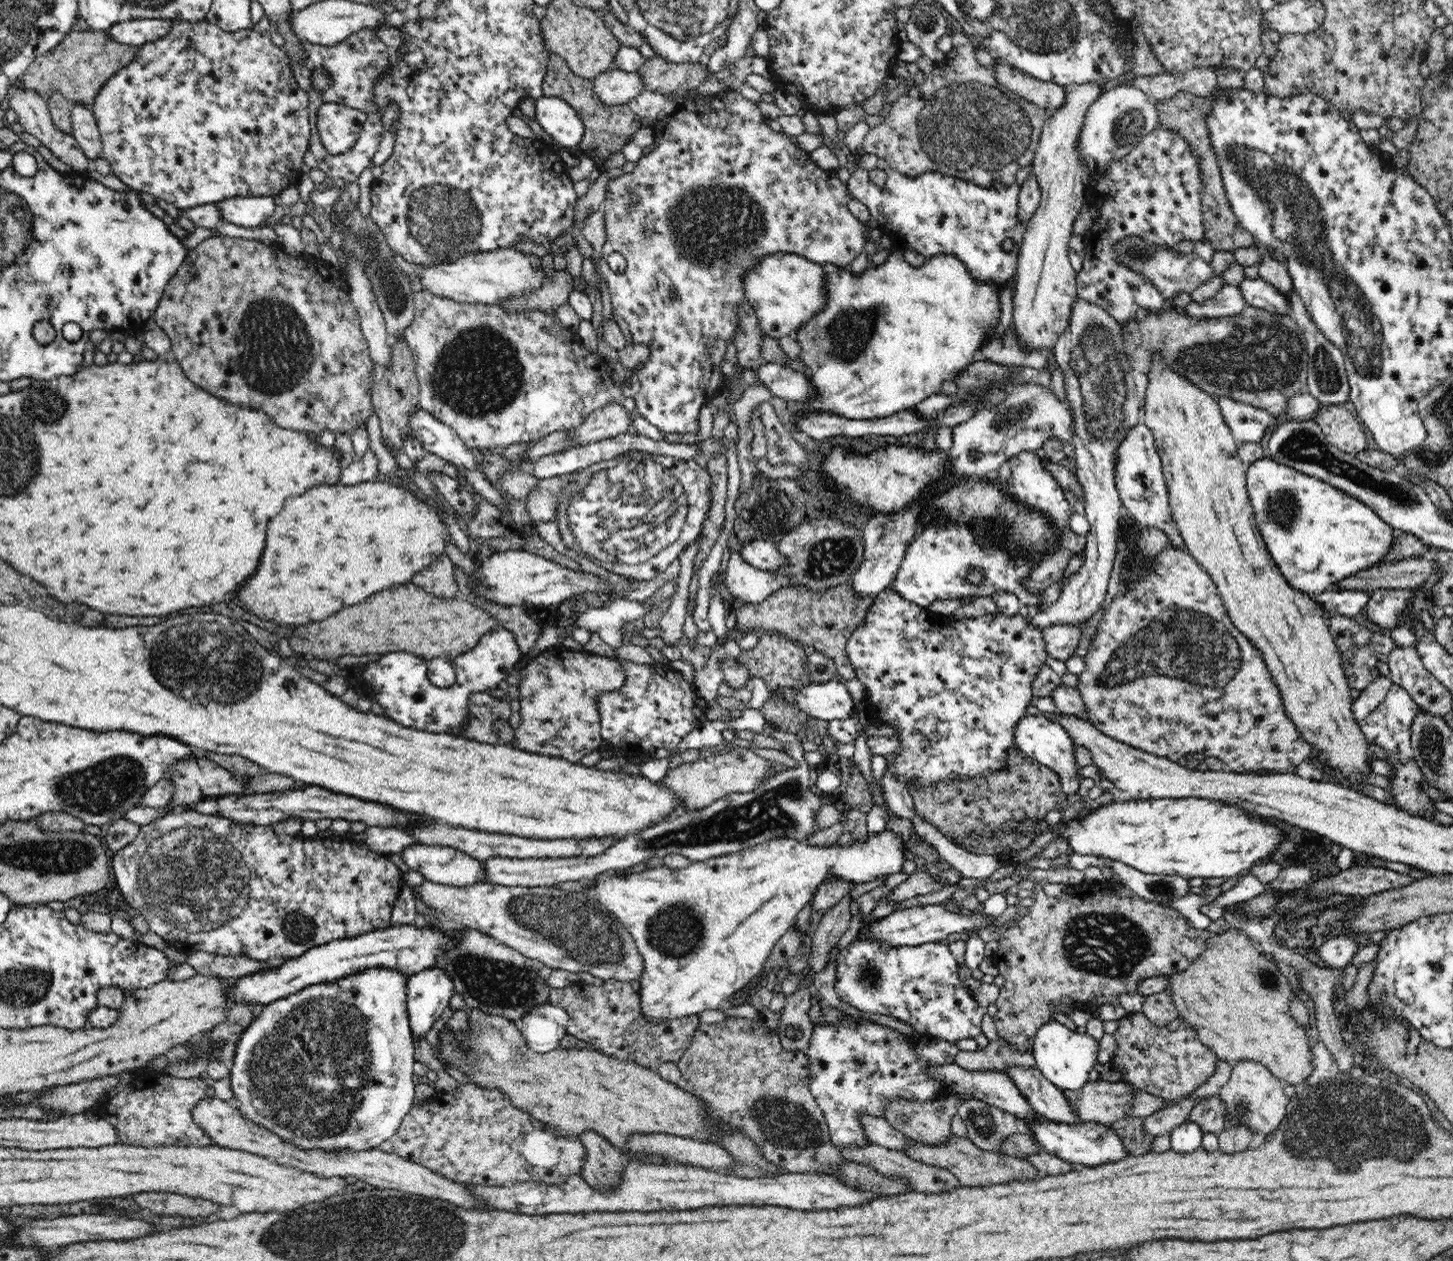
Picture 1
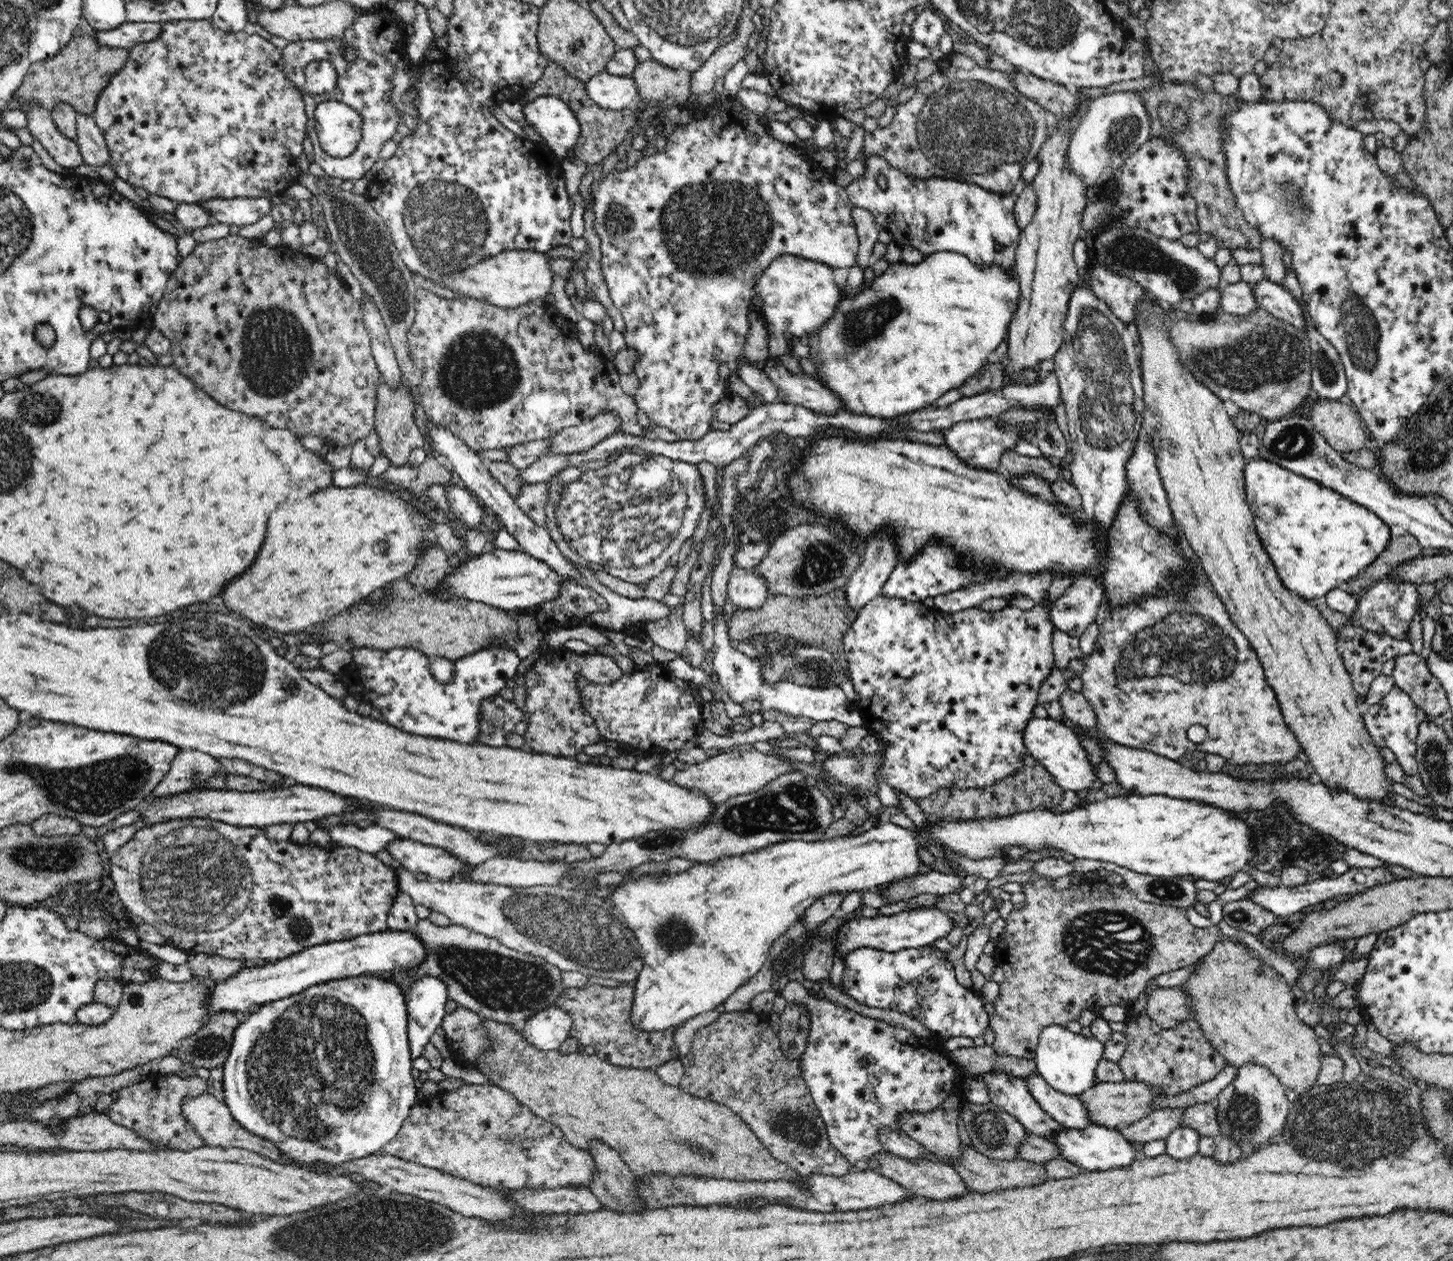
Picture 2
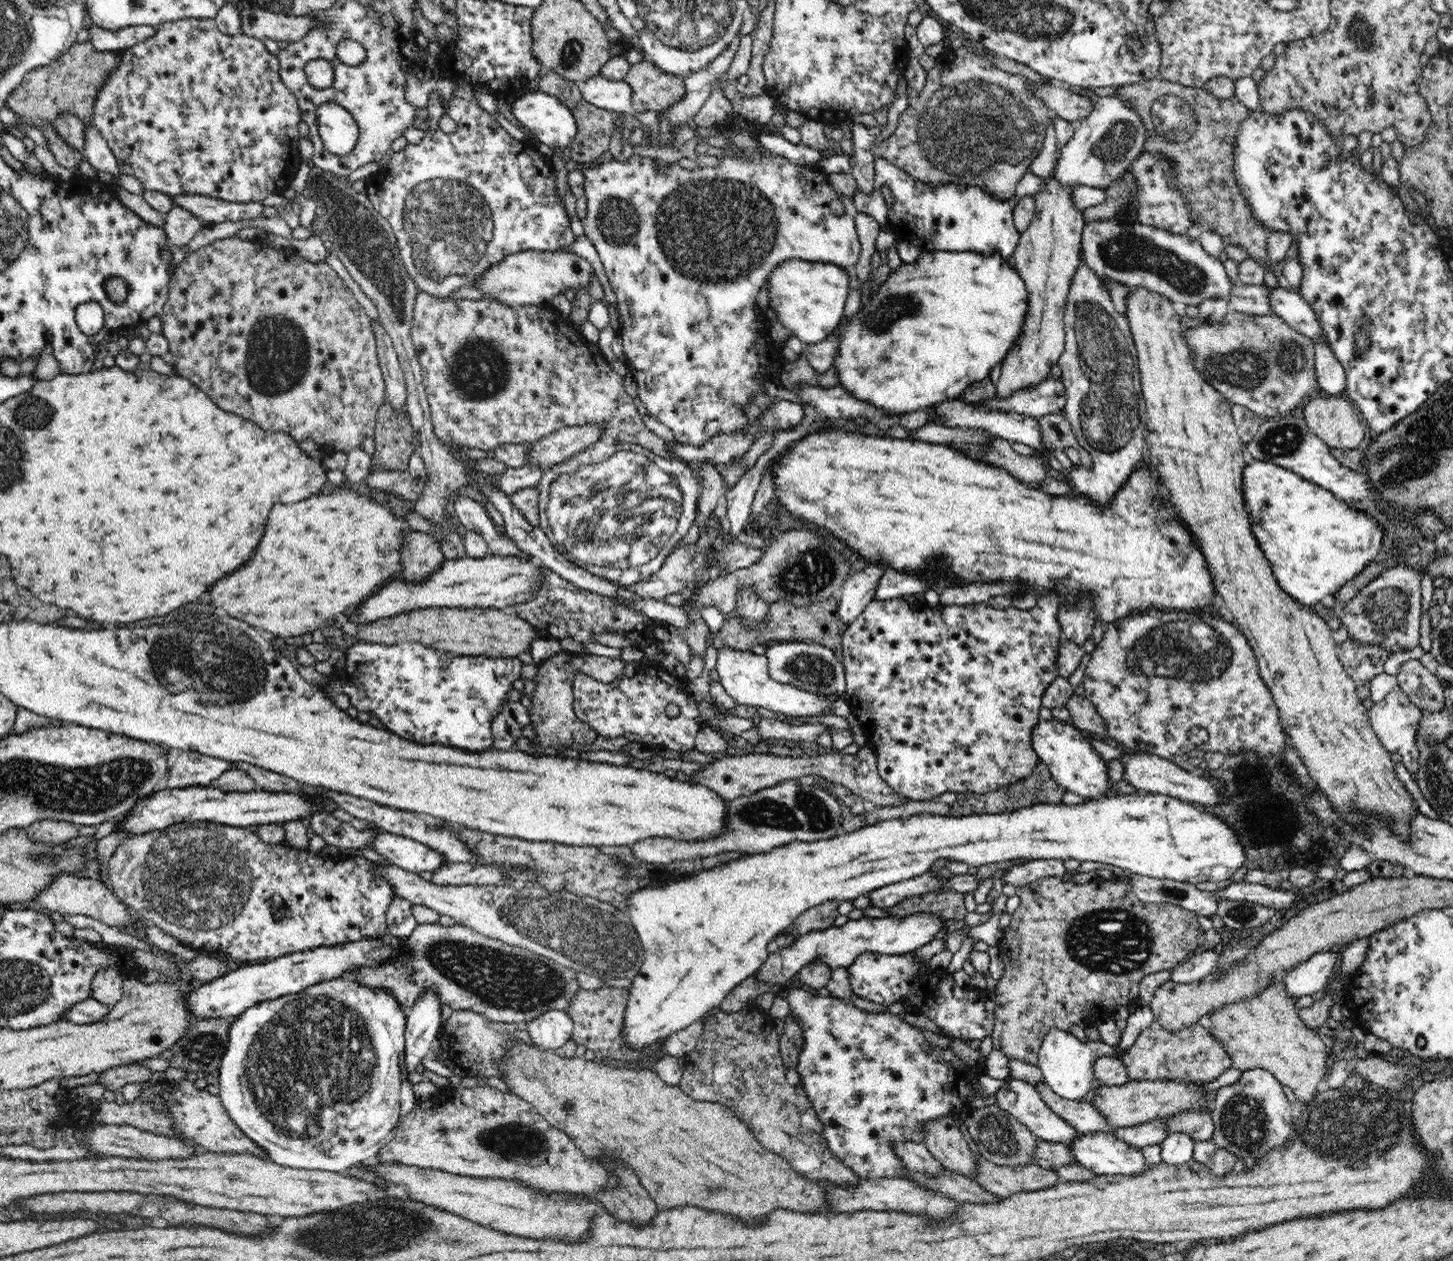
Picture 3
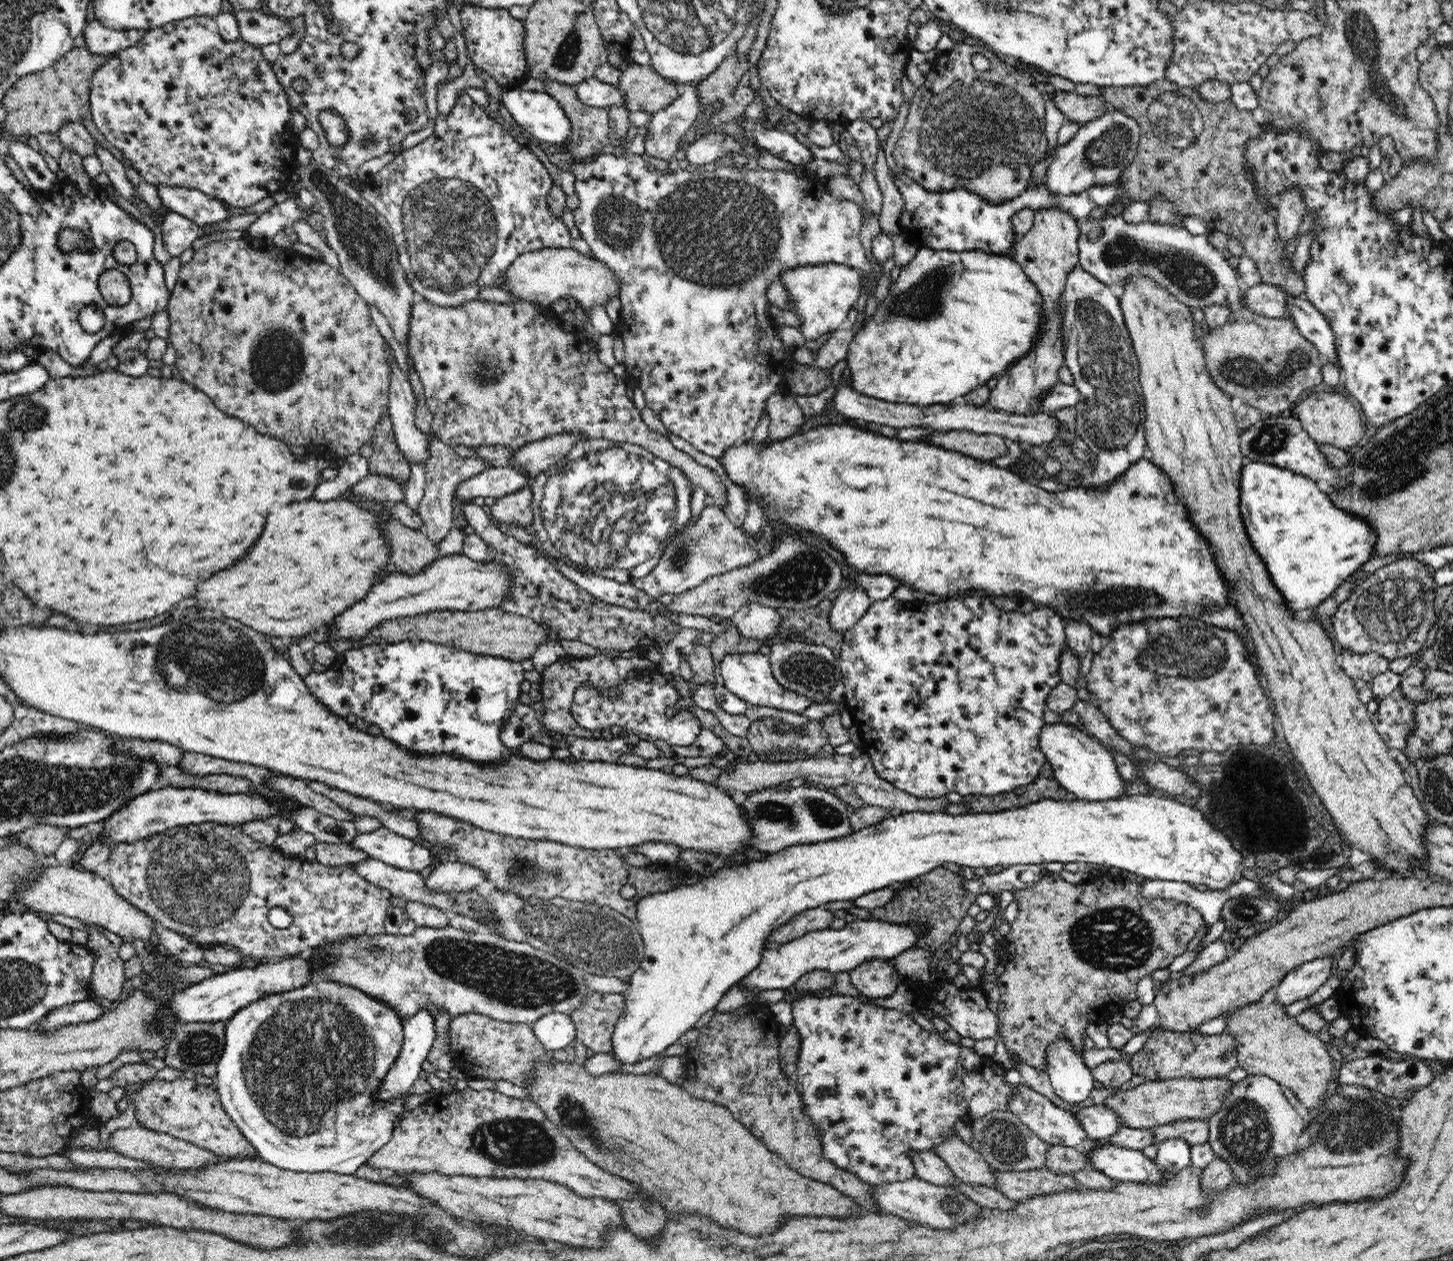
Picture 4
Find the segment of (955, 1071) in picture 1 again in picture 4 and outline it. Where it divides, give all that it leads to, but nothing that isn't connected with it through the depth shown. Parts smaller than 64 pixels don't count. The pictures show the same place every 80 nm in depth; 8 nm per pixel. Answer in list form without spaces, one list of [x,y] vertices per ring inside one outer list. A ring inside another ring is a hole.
[[[1020,1084],[1016,1094],[1009,1100],[1009,1108],[1020,1120],[1038,1135],[1044,1142],[1051,1145],[1075,1147],[1078,1149],[1083,1140],[1088,1139],[1079,1118],[1071,1111],[1054,1105],[1050,1099],[1034,1092],[1028,1086]]]

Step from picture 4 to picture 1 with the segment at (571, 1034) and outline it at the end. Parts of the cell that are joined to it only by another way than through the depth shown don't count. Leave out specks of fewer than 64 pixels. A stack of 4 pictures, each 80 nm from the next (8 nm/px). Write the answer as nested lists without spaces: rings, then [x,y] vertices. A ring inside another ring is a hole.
[[[548,1002],[522,1017],[522,1036],[536,1052],[545,1053],[560,1047],[567,1034],[569,1016],[561,1006]]]

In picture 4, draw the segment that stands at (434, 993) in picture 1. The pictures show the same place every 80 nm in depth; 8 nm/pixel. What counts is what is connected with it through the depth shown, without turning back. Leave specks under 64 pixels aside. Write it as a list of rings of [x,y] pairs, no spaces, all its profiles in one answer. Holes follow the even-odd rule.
[[[421,1010],[418,1011],[414,1016],[407,1018],[403,1022],[403,1040],[400,1050],[398,1050],[398,1056],[396,1060],[392,1062],[392,1066],[388,1068],[384,1078],[382,1078],[374,1096],[372,1096],[372,1103],[393,1103],[394,1101],[399,1101],[402,1097],[406,1098],[410,1094],[410,1090],[414,1083],[420,1076],[422,1072],[422,1064],[432,1048],[432,1042],[436,1038],[436,1033],[434,1032],[434,1020],[435,1018],[430,1015],[430,1011]]]

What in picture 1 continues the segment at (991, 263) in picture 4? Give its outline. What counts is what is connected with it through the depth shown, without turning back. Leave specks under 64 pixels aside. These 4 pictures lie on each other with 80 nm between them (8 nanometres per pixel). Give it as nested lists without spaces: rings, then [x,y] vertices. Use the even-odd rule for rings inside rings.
[[[894,252],[888,256],[883,265],[866,269],[859,277],[854,276],[850,268],[844,267],[842,267],[840,276],[827,274],[825,278],[825,287],[827,288],[825,309],[819,315],[812,317],[808,324],[795,334],[801,347],[800,359],[806,364],[806,368],[802,372],[812,381],[820,398],[816,402],[808,402],[808,404],[800,406],[791,405],[799,411],[799,414],[812,411],[835,412],[852,420],[872,420],[872,418],[892,416],[904,410],[914,410],[918,404],[922,404],[930,396],[941,393],[944,382],[955,382],[956,377],[960,376],[966,368],[974,366],[974,362],[981,359],[979,354],[982,347],[999,337],[998,328],[1002,316],[1000,292],[1004,288],[1010,288],[1012,292],[1012,284],[1010,282],[994,282],[993,280],[977,280],[970,274],[963,260],[950,254],[936,254],[936,256],[926,259],[922,266],[915,267],[904,259],[903,253]]]

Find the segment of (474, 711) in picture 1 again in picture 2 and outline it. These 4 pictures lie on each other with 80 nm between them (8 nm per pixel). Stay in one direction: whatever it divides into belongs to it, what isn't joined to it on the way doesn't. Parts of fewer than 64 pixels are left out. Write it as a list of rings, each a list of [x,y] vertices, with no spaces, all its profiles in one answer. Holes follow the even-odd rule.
[[[501,695],[485,700],[479,722],[479,742],[496,748],[506,746],[506,735],[514,733],[515,726],[524,721],[524,711],[514,700],[506,700]]]

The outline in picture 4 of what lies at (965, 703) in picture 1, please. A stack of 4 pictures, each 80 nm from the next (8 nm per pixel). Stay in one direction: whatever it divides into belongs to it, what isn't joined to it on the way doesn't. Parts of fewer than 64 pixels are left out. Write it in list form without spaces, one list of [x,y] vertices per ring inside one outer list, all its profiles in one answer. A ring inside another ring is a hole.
[[[966,595],[945,601],[906,603],[890,596],[886,600],[872,602],[870,609],[849,631],[843,634],[838,664],[845,686],[844,706],[853,718],[858,730],[858,748],[868,755],[876,775],[888,781],[904,793],[918,798],[936,798],[958,792],[964,799],[972,795],[992,796],[1012,792],[1015,788],[1034,782],[1040,769],[1047,763],[1040,748],[1040,735],[1045,725],[1043,712],[1050,691],[1062,683],[1060,657],[1067,647],[1064,620],[1048,608],[1037,608],[1024,614],[999,610],[988,597]]]

